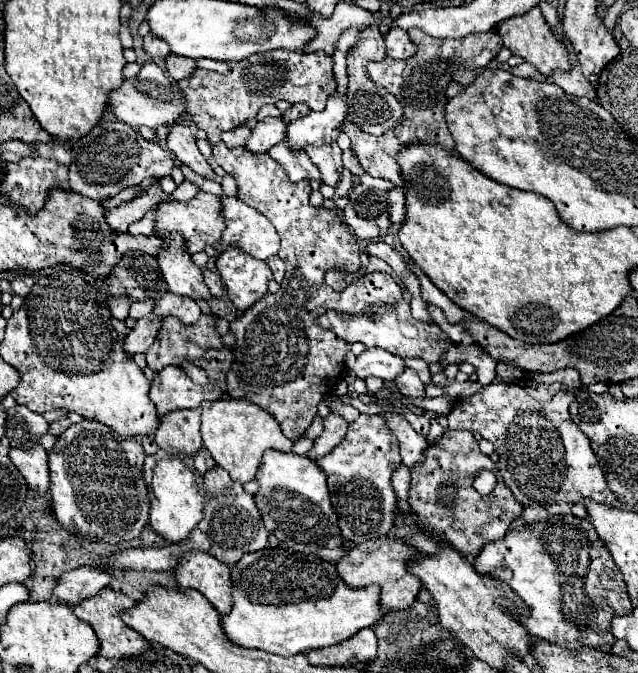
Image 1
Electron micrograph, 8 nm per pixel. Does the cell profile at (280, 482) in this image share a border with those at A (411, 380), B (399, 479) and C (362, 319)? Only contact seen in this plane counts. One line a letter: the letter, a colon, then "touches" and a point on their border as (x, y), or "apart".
A: apart
B: apart
C: apart

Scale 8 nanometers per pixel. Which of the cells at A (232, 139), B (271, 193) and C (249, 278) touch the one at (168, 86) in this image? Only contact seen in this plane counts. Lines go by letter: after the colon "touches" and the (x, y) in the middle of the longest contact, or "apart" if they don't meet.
A: apart
B: apart
C: apart

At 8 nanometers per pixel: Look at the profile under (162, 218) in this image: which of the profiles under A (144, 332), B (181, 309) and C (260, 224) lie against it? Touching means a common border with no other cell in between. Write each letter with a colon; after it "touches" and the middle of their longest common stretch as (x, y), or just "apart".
A: apart
B: apart
C: touches (223, 221)

